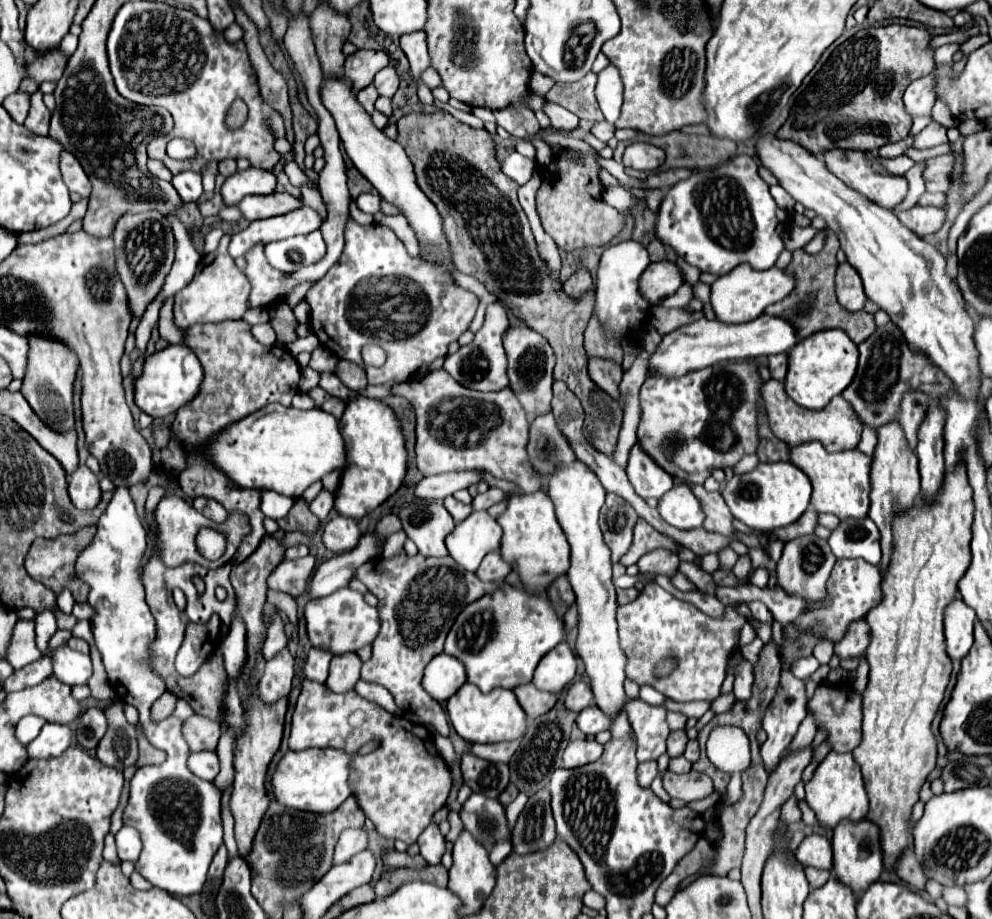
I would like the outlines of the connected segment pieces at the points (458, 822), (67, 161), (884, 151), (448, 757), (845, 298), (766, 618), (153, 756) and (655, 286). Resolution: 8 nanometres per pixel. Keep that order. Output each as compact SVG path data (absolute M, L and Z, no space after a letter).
M450 811L450 813L448 813L448 821L450 821L450 833L446 835L446 841L454 843L464 825L462 825L462 819L460 819L460 815L458 815L456 811Z
M68 151L60 153L60 173L62 173L62 181L66 183L66 187L70 191L80 193L82 197L90 197L92 185L90 185L88 177L86 177L84 169L80 167L78 159Z
M910 137L910 141L908 139L904 139L904 141L898 141L898 143L888 143L888 145L884 145L878 153L882 155L882 157L898 157L898 155L902 155L904 153L904 149L908 147L908 145L912 145L912 137Z
M435 733L433 739L438 753L440 753L442 758L450 767L450 765L452 765L452 763L454 763L457 759L451 740L448 737L440 735L439 733Z
M848 263L838 267L836 295L838 295L840 305L848 311L862 311L866 301L868 301L868 297L864 293L864 287L862 287L862 281L860 281L860 275Z
M750 601L748 607L750 607L750 613L752 613L758 621L762 621L762 623L770 623L770 625L774 623L772 613L768 611L768 607L766 607L762 601Z
M136 724L136 731L138 745L140 745L140 759L136 765L142 767L142 765L152 765L152 763L162 763L166 759L166 755L148 743L139 724Z
M660 261L660 263L652 263L648 271L644 271L640 291L644 291L644 297L648 299L650 305L656 305L662 299L674 295L682 283L684 279L678 265Z

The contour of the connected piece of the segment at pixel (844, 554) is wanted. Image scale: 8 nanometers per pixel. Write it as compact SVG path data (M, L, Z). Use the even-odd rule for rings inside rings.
M870 517L844 519L830 533L828 545L836 559L864 559L872 565L880 563L880 533Z

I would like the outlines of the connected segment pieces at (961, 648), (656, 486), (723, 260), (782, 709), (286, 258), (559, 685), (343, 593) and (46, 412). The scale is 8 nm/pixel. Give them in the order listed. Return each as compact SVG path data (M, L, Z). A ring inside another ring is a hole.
M958 597L944 615L944 635L946 635L946 653L952 661L962 661L972 643L972 627L974 627L976 613Z
M636 445L630 453L626 473L634 491L642 499L662 499L662 495L674 487L672 477L660 471L660 467L656 467L656 463L652 463L652 459L648 459L648 455L644 455L644 451L640 451Z
M736 155L726 165L702 169L690 179L676 183L664 197L656 217L656 237L670 245L690 265L700 271L724 275L740 263L750 263L754 269L770 269L784 249L784 231L788 227L788 213L782 211L772 199L768 185L758 175L758 165L748 155Z
M781 659L781 673L780 673L780 687L778 687L778 693L776 693L776 699L770 703L768 707L768 715L764 715L764 731L768 733L768 739L764 741L764 745L760 747L760 755L764 759L764 767L768 773L774 773L774 769L778 767L780 763L780 757L782 753L788 749L788 745L792 743L796 731L798 731L798 725L800 721L806 717L806 693L804 693L804 681L796 679L788 664Z
M320 231L272 241L264 247L268 263L284 273L292 273L292 265L312 265L326 255L326 244Z
M560 643L538 663L532 683L544 691L562 691L576 675L576 657L568 643Z
M342 587L328 597L314 599L312 603L308 603L304 609L304 619L306 619L306 631L312 647L324 649L332 655L356 653L364 645L372 645L372 641L380 631L378 609L370 607L364 601L364 595L350 587Z
M30 339L28 375L24 377L20 393L26 397L34 413L56 433L68 433L74 429L74 379L78 371L78 359L70 347L52 339Z

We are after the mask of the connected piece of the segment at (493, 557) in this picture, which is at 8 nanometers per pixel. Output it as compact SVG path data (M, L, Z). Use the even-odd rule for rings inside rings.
M492 551L484 557L484 561L480 563L476 575L484 581L494 581L494 583L500 583L506 579L506 575L512 571L512 565L506 563L500 555L500 551Z

